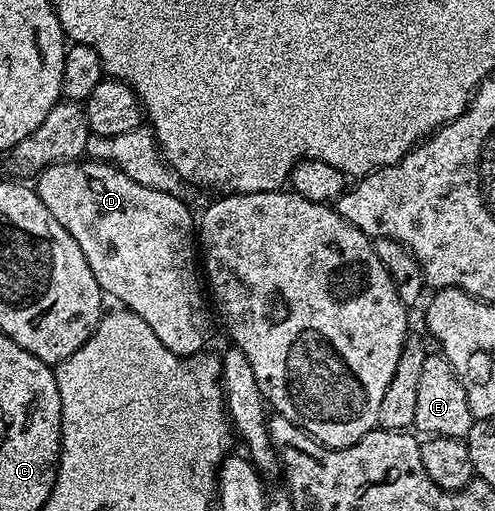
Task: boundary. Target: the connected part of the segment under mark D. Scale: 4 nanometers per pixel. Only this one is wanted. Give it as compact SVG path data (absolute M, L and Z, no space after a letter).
M89 159L51 165L36 182L35 193L84 252L102 291L140 315L173 354L197 356L212 335L214 315L196 267L194 218L181 196L140 185L119 168Z

